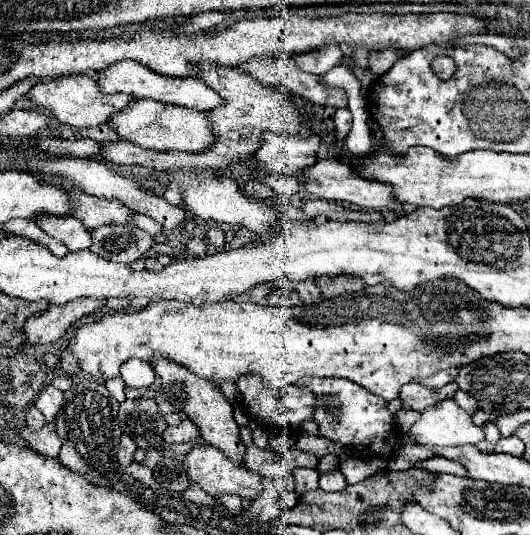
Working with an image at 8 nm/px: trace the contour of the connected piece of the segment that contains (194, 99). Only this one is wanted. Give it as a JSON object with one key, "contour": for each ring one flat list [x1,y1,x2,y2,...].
{"contour":[[122,60,116,62,114,66,96,72,98,76,98,88,104,94,114,94,114,92,124,92,132,98,152,98,156,102,164,102,164,104,176,104,176,106,184,106,184,108,194,108,194,110,212,110,216,106,220,106,220,96,208,88,204,82,200,82,200,78,174,78,174,76,162,76,158,72,152,72,150,68,146,68,140,62,132,62,132,60]]}

